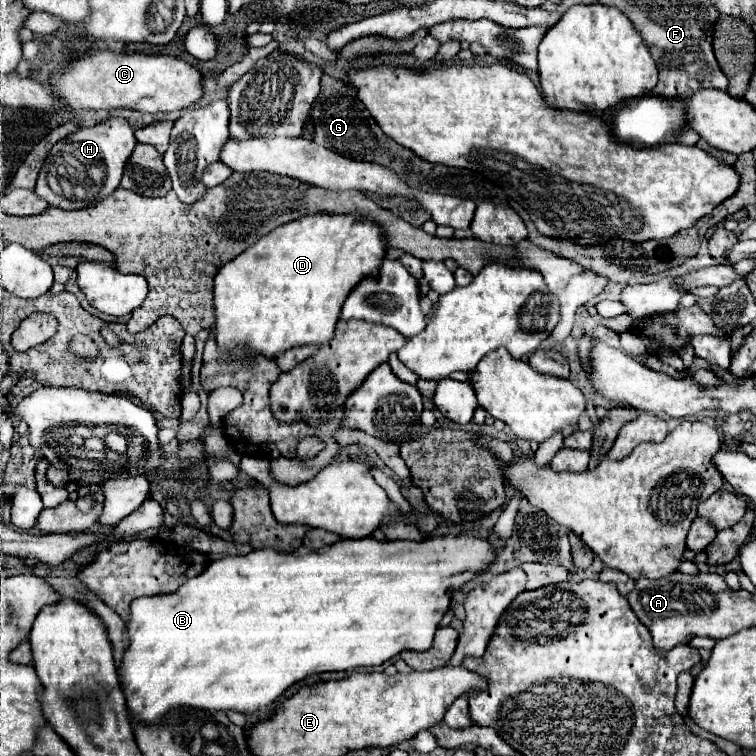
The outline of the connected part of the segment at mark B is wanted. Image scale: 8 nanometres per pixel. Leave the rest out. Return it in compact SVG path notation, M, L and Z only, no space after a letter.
M460 534L460 536L436 536L422 542L414 540L390 540L380 542L372 536L364 540L340 540L338 544L324 546L320 550L298 546L292 552L280 552L276 548L262 548L252 550L248 556L228 556L222 560L212 562L204 574L188 580L180 586L180 590L172 596L152 596L152 598L138 598L130 604L130 620L126 626L126 632L130 636L130 648L124 652L124 660L120 666L120 678L122 678L122 690L128 702L130 714L138 722L144 724L158 724L164 714L170 708L176 706L194 706L194 708L206 708L206 710L238 710L242 714L256 712L260 708L268 708L288 686L294 682L304 680L310 674L318 672L344 672L354 668L368 668L368 666L380 666L392 656L400 654L402 650L414 650L424 652L432 646L432 638L436 628L440 626L440 620L448 612L450 598L456 590L460 590L466 582L470 582L478 572L486 572L492 562L496 560L494 548L488 540Z

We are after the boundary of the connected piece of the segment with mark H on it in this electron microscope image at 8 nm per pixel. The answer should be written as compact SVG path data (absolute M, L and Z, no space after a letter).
M110 116L90 128L78 128L60 142L56 142L46 156L36 182L36 194L48 200L50 206L62 210L80 210L110 196L122 180L124 166L136 146L134 130L128 120Z

